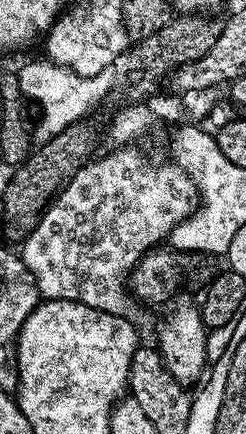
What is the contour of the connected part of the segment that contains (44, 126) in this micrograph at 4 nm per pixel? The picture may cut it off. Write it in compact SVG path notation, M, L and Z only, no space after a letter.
M49 59L25 64L17 71L19 89L26 100L37 101L41 107L41 119L33 129L34 140L38 144L51 141L61 131L84 120L85 115L110 91L115 79L114 68L106 69L95 76L81 77L61 65L54 65Z

